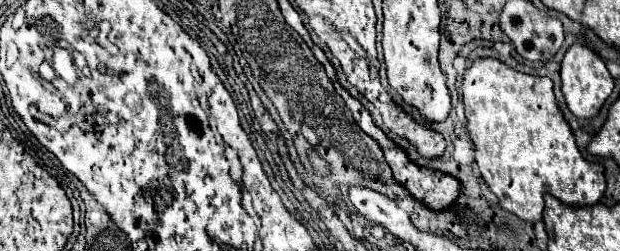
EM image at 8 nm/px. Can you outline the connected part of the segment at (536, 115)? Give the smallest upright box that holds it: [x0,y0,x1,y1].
[463,57,603,223]

